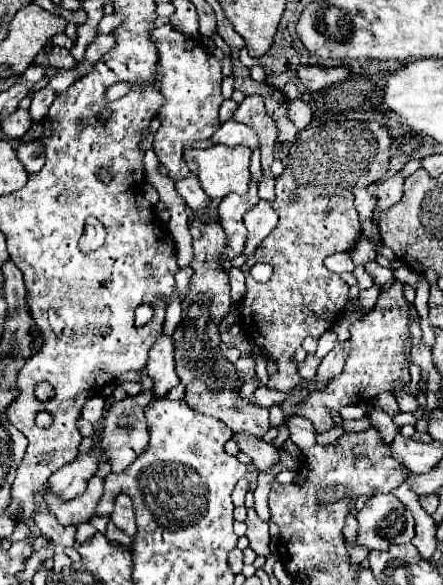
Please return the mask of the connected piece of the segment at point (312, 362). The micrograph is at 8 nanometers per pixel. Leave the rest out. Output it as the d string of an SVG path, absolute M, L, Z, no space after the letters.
M307 356L305 362L299 364L299 374L303 380L313 380L317 374L317 366L319 366L319 358L317 356Z

